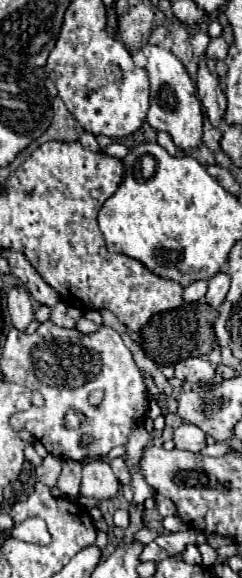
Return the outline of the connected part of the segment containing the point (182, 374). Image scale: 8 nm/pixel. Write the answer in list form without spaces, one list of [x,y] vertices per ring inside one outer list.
[[[202,357],[186,359],[174,365],[174,369],[176,369],[176,377],[184,383],[212,383],[214,379],[214,367]]]

